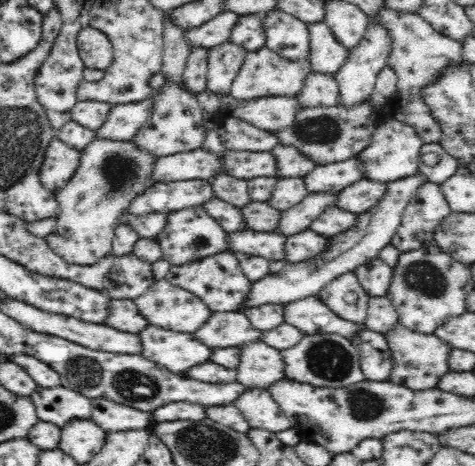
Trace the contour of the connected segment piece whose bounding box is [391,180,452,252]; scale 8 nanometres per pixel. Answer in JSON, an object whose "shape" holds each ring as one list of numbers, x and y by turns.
{"shape":[[426,180,406,205,391,245,406,252,434,244,435,229,451,211,440,185]]}

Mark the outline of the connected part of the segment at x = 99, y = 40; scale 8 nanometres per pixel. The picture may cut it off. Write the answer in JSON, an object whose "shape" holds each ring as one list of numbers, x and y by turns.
{"shape":[[90,26,83,28,77,43,85,68,106,70,112,64,113,46,102,31]]}

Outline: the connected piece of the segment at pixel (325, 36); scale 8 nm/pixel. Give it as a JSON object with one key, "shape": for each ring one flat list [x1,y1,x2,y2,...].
{"shape":[[324,21,308,23,307,27,310,39,307,60,312,70,334,75,348,58,349,50,336,41,334,33]]}

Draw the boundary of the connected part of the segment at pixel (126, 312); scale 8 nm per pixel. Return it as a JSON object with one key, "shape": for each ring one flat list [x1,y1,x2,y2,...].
{"shape":[[111,299,108,304,108,316,102,323,132,334,137,334,142,328,149,325,148,321,140,315,140,311,132,299]]}

